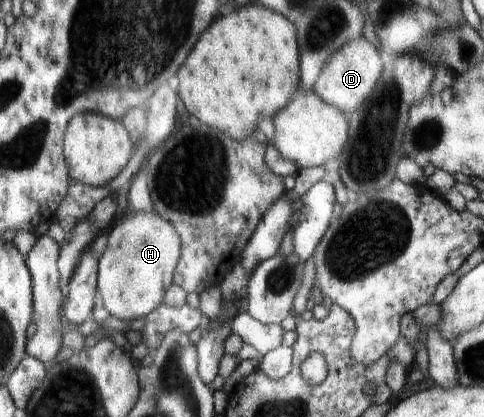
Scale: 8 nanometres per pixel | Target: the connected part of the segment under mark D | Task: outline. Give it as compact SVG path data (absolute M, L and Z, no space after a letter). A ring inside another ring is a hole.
M363 36L338 48L331 54L327 64L321 69L312 91L320 98L320 101L334 106L344 114L350 114L360 106L364 100L368 100L380 74L382 73L382 60L384 55L375 50L371 43L368 43Z

